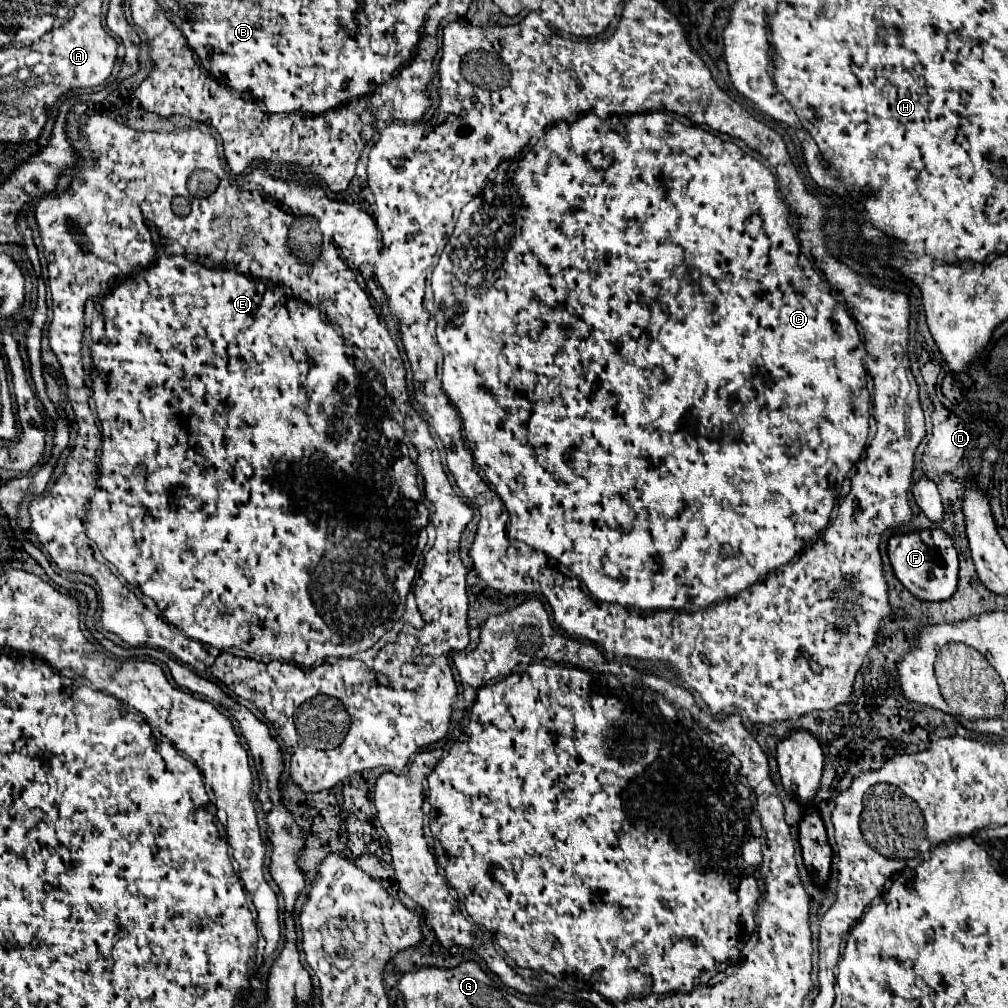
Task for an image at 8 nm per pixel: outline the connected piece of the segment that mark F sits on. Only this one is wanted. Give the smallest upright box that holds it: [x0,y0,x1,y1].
[888,528,958,602]

